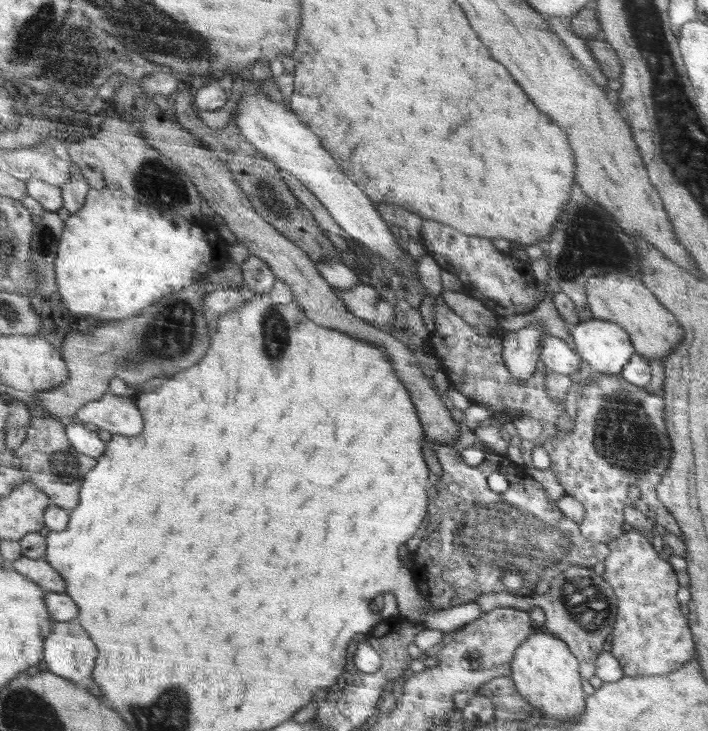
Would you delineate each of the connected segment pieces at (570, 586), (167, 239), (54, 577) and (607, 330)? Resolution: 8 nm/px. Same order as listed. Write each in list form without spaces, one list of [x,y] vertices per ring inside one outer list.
[[[572,565],[556,575],[550,581],[550,589],[546,594],[522,597],[507,594],[507,592],[497,592],[482,594],[473,602],[482,608],[483,613],[506,607],[523,611],[528,611],[530,608],[542,608],[546,617],[542,629],[565,640],[574,656],[581,661],[582,678],[586,680],[595,675],[596,658],[602,652],[602,644],[606,636],[610,634],[610,630],[616,626],[617,622],[617,594],[614,592],[613,585],[604,576],[596,575],[594,569],[579,565]]]
[[[93,187],[86,206],[66,222],[56,266],[58,292],[64,306],[78,318],[91,315],[102,318],[104,322],[127,319],[152,306],[154,300],[182,292],[193,285],[204,285],[219,264],[222,267],[230,261],[229,245],[215,226],[200,228],[182,215],[164,212],[158,206],[148,206],[122,189]]]
[[[23,556],[10,567],[44,586],[46,592],[67,593],[68,582],[47,560]]]
[[[592,318],[571,329],[577,353],[594,372],[619,375],[636,354],[629,331],[614,321]]]

